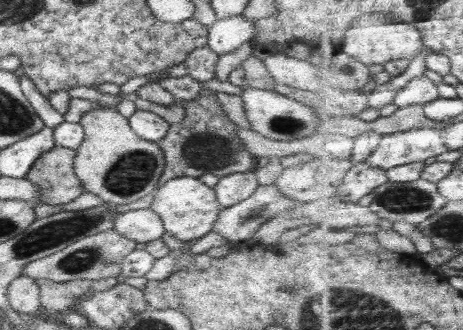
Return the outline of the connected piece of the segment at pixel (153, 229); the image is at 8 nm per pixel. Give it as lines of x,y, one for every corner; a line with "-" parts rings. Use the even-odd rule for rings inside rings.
151,208
120,213
113,230
136,243
155,241
166,232
161,218

